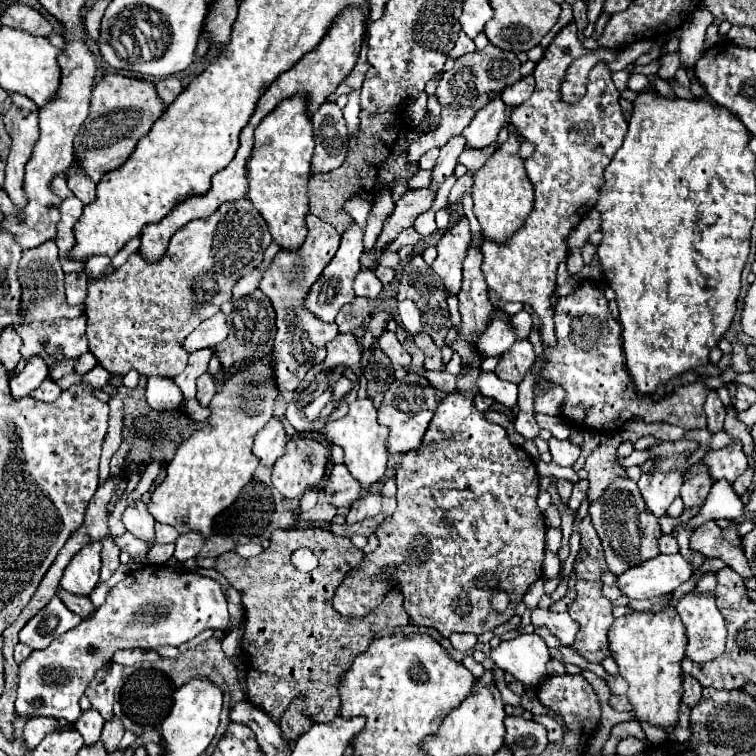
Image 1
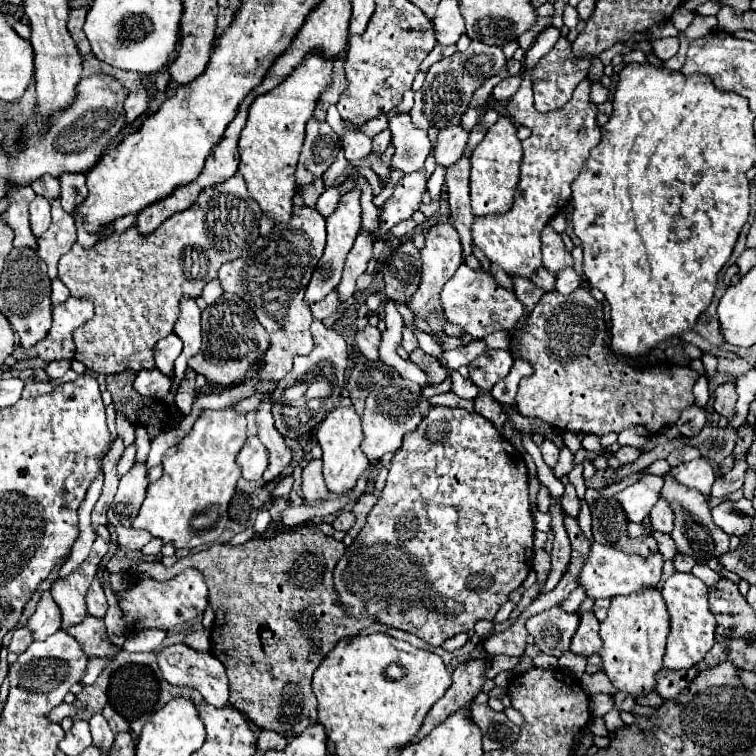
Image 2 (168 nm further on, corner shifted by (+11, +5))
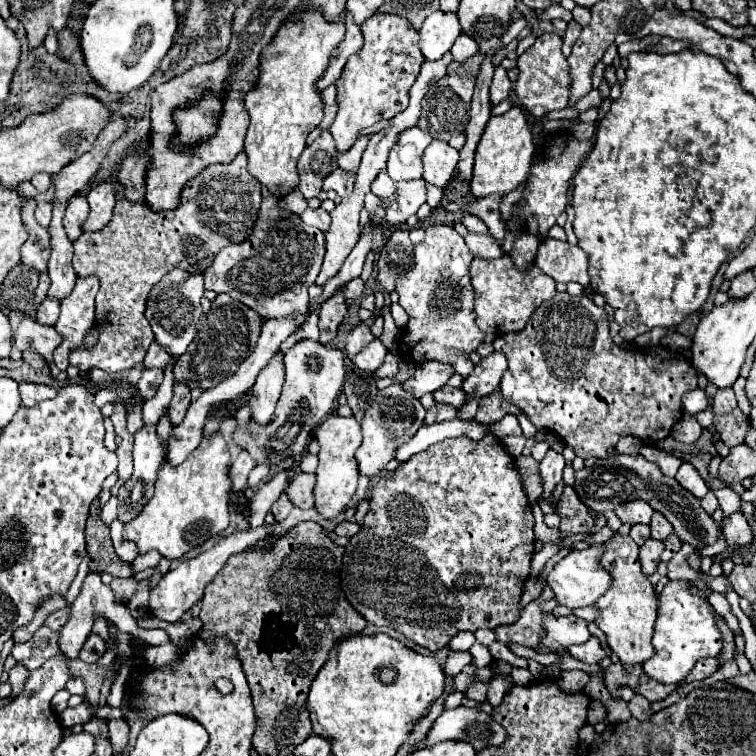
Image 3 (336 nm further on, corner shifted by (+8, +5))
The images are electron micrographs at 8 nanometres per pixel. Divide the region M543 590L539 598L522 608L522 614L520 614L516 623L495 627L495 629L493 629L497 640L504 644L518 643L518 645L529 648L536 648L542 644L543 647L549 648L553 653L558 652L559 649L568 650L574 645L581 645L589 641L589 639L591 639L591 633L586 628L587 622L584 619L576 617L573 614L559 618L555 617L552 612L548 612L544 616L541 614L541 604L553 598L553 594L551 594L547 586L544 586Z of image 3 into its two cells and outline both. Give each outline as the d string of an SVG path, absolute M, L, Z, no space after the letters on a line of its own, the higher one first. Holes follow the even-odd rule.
M543 587L541 596L522 608L522 614L516 623L495 627L493 632L500 643L518 643L524 647L536 648L543 644L545 623L541 614L541 604L553 598L549 588Z
M552 612L543 616L545 623L545 637L543 647L549 648L553 653L559 649L569 649L574 645L581 645L591 639L587 622L573 614L555 617Z

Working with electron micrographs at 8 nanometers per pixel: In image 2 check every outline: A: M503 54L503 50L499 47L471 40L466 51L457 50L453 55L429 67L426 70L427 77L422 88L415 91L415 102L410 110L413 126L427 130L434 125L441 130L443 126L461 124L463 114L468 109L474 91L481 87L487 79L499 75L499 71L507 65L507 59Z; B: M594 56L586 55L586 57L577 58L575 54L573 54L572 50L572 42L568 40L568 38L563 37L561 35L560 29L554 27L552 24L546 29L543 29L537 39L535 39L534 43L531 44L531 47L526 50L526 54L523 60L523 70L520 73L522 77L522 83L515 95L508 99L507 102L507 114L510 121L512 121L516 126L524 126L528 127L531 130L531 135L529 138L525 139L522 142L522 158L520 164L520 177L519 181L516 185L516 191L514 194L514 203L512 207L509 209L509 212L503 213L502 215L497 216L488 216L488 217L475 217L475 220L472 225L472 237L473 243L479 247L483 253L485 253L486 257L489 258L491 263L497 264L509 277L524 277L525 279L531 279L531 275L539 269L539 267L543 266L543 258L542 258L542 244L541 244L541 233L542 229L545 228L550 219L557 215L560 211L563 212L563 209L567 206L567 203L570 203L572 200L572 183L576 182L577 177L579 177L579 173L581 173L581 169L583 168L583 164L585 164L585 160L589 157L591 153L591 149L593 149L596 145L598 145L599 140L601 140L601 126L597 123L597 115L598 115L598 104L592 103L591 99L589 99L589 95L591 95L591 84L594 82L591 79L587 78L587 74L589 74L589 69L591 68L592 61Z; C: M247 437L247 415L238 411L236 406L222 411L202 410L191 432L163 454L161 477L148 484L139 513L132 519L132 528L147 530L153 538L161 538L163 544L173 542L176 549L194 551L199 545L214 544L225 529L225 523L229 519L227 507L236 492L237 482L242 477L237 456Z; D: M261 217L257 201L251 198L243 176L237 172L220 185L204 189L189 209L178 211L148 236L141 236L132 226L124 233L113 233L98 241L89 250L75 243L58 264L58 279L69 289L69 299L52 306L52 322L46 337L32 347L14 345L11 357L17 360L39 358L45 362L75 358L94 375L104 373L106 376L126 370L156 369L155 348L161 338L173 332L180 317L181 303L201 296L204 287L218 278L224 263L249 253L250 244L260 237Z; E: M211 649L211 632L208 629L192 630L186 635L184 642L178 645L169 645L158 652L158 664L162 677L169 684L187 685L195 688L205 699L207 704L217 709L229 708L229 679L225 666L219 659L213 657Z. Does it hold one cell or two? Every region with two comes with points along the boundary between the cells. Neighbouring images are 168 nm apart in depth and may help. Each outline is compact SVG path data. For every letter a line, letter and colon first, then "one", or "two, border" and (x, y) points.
A: one
B: two, border (562, 36), (531, 72), (534, 106), (542, 111), (562, 106), (573, 89), (586, 78)
C: one
D: two, border (70, 296), (88, 299), (93, 305), (92, 316), (73, 330), (74, 357)
E: two, border (183, 644), (187, 644), (201, 652), (209, 652)

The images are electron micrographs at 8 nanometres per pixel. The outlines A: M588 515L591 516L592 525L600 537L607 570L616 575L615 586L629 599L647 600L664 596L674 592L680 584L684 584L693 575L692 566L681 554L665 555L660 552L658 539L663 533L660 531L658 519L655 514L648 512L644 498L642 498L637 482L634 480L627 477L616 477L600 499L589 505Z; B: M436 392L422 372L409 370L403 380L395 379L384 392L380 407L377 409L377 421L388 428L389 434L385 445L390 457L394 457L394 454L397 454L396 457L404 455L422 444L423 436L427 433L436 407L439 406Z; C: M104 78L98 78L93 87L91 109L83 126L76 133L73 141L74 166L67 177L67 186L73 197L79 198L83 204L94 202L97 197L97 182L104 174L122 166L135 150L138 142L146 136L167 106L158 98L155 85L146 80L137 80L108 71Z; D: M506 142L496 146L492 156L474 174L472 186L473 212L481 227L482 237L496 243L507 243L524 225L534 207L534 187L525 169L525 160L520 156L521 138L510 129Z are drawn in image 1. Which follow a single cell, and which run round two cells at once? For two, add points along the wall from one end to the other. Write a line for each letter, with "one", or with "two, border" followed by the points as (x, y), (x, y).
A: two, border (661, 553), (638, 564), (616, 575)
B: one
C: two, border (74, 165), (77, 164), (96, 183)
D: one

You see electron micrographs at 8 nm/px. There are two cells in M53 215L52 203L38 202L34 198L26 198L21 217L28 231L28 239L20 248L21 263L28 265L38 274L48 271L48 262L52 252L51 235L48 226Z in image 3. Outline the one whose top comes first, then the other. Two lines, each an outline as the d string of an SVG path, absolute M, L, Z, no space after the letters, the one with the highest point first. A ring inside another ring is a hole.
M26 198L23 204L21 217L28 231L28 239L20 248L21 263L28 265L38 274L48 271L48 262L52 252L51 235L48 229L41 227L35 219L37 201L34 198Z
M44 201L42 203L37 203L37 207L35 209L35 219L41 227L48 228L51 223L52 215L53 206L51 202L49 203L48 201Z

